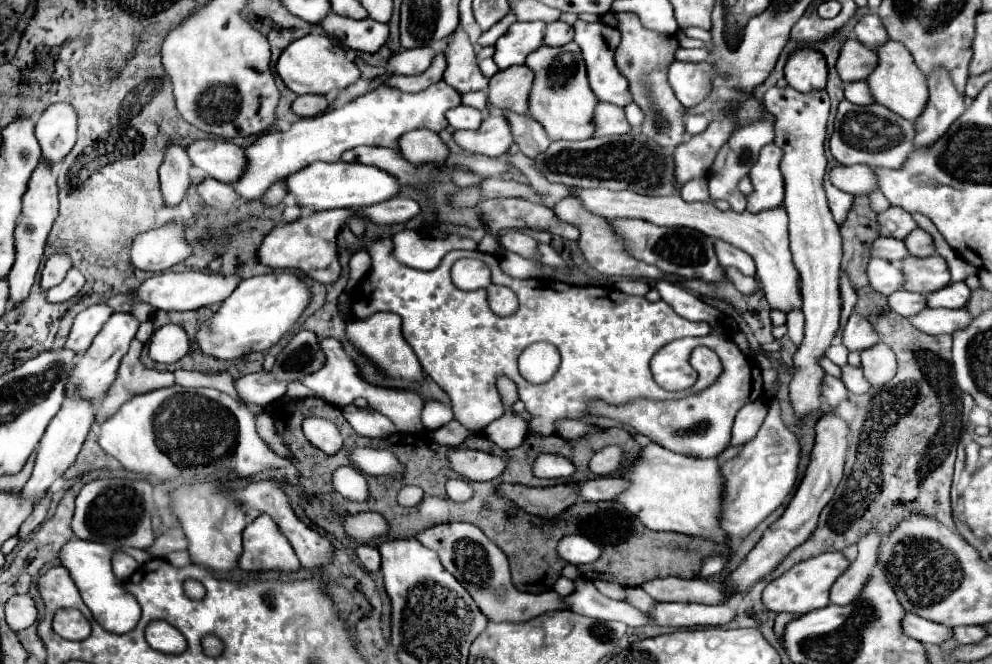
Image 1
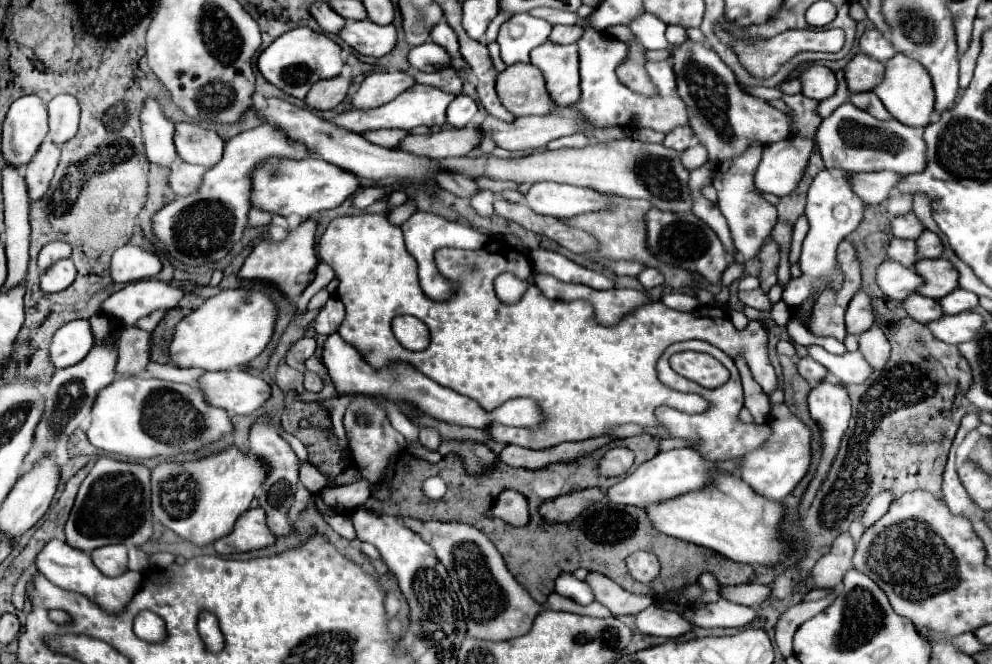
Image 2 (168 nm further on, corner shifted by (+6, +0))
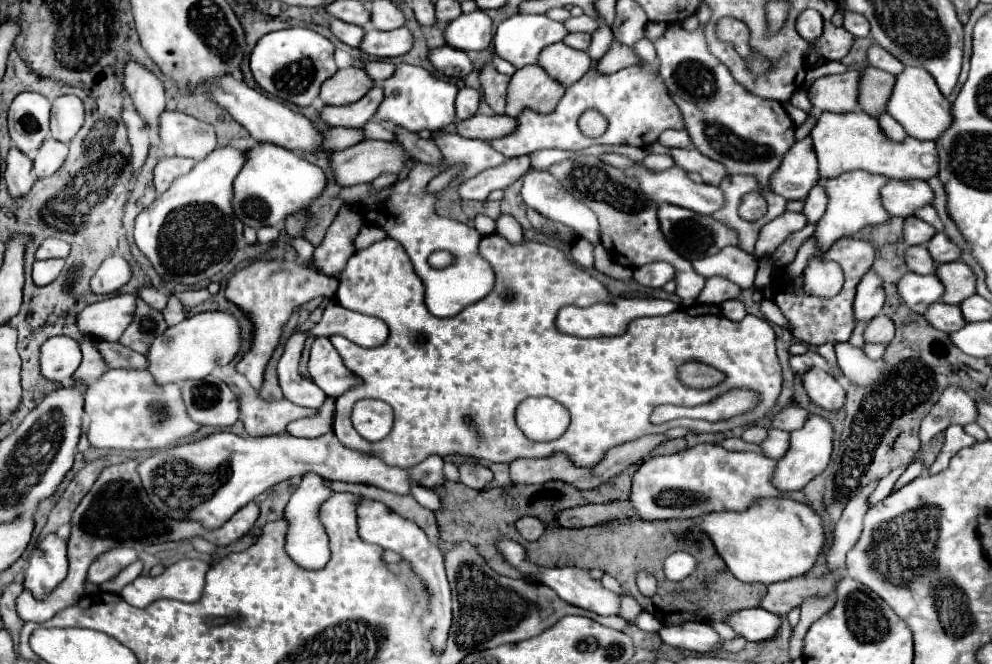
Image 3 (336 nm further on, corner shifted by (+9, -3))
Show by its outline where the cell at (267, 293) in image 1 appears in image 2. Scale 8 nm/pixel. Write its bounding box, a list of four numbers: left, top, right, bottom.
[169,290,279,372]

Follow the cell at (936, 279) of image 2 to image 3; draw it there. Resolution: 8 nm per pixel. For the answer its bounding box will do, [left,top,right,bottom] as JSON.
[936,261,976,305]

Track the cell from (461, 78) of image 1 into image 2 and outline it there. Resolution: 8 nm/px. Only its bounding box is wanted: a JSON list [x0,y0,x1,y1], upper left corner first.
[431,22,467,72]

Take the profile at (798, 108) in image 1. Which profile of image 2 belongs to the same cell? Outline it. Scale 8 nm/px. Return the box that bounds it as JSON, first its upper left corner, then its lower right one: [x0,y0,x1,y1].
[781,94,821,138]

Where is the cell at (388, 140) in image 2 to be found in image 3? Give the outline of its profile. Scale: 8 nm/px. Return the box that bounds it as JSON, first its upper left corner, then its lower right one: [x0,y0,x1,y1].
[322,127,362,151]

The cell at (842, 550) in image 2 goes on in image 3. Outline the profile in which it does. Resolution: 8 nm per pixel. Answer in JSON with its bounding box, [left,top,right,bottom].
[826,481,878,571]

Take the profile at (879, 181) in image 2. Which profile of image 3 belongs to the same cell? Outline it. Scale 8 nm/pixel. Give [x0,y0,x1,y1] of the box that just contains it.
[882,179,934,219]

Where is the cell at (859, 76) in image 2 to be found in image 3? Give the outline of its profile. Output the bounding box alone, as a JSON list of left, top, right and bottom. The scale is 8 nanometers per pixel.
[860,67,896,119]

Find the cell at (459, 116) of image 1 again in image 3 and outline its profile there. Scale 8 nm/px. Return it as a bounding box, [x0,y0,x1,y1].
[456,87,480,119]

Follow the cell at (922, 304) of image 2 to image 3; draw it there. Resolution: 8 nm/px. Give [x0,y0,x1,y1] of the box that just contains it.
[924,303,966,333]

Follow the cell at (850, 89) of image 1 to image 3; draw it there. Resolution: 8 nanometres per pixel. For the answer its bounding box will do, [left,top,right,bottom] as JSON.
[878,113,908,141]

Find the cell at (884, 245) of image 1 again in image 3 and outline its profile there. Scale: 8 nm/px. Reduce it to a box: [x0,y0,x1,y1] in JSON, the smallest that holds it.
[906,245,936,275]

